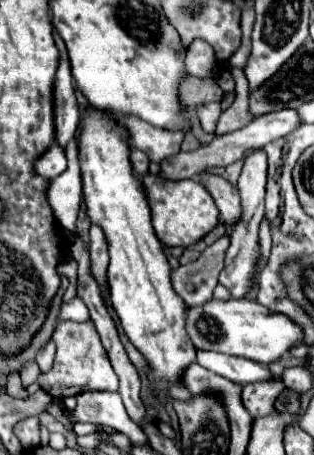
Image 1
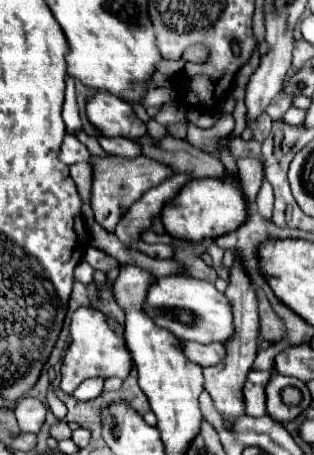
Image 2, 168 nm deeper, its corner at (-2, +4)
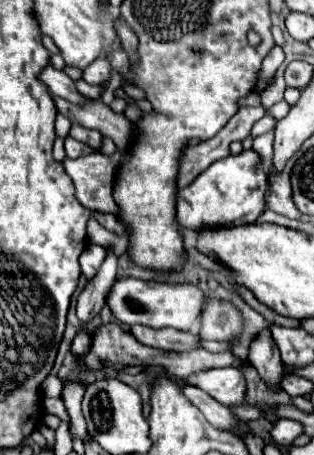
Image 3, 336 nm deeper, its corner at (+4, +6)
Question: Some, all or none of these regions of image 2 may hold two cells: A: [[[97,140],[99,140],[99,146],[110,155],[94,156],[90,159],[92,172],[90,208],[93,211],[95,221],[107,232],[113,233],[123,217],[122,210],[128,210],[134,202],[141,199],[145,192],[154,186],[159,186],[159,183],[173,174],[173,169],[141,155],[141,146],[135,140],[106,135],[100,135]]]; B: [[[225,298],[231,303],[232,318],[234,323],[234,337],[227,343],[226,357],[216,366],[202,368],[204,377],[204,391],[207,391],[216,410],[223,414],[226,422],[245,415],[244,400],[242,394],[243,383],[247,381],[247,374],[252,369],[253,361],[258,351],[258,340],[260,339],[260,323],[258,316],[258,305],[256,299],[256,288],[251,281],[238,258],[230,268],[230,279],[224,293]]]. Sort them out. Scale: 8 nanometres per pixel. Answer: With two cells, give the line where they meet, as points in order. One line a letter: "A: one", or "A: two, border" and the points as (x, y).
A: two, border (110, 155), (118, 154), (124, 157), (137, 157), (141, 155)
B: one

